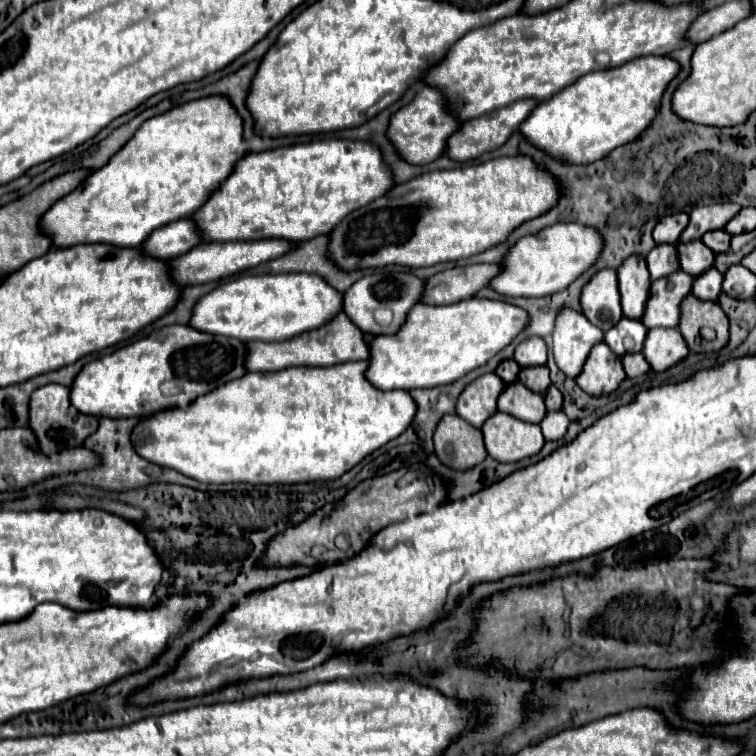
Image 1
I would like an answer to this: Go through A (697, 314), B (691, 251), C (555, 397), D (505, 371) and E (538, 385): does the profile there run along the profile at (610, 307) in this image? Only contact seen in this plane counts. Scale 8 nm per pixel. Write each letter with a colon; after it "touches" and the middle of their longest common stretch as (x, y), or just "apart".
A: apart
B: apart
C: apart
D: apart
E: apart

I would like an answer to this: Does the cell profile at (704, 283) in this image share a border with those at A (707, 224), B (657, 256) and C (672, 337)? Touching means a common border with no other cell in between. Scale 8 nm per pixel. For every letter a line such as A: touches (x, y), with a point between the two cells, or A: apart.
A: apart
B: apart
C: apart

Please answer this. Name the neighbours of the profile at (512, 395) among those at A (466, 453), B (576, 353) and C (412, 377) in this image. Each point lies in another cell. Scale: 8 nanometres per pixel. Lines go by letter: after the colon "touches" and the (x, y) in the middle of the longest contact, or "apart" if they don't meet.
A: apart
B: apart
C: apart

